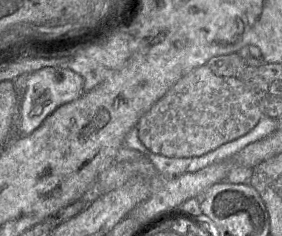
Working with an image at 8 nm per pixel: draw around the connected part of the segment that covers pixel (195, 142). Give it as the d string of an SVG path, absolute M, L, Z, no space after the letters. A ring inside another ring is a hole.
M204 65L176 82L140 118L138 136L155 154L174 158L202 156L252 130L264 116L260 101L261 96L239 78L218 76Z

